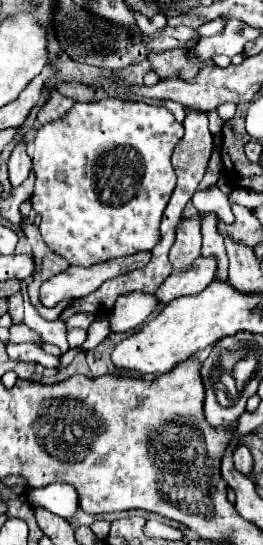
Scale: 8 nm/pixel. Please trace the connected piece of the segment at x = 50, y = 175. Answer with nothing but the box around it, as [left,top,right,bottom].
[32,98,184,266]

